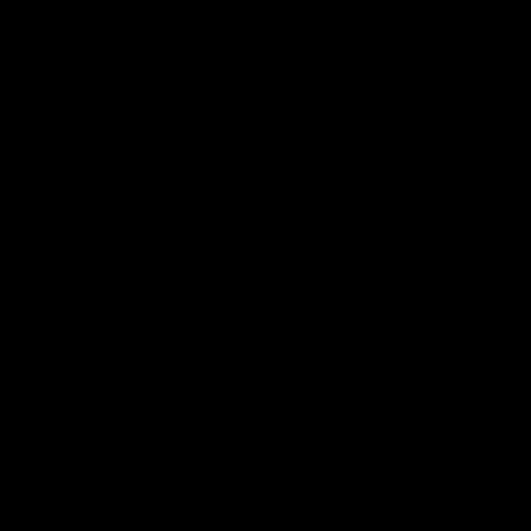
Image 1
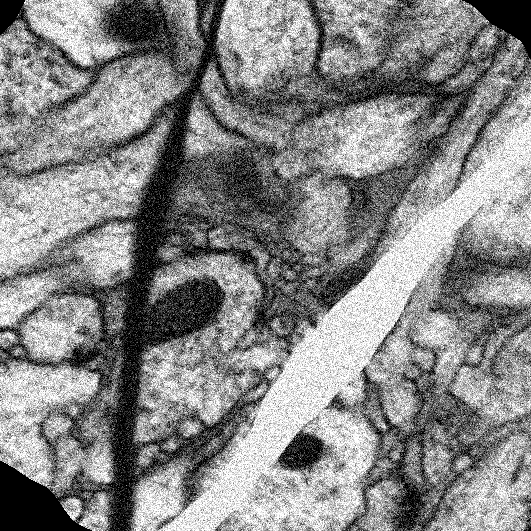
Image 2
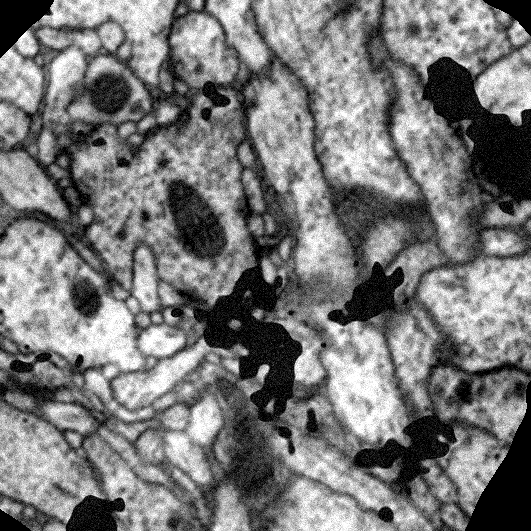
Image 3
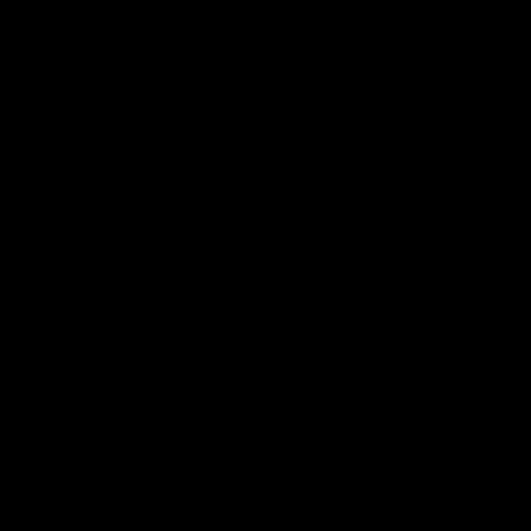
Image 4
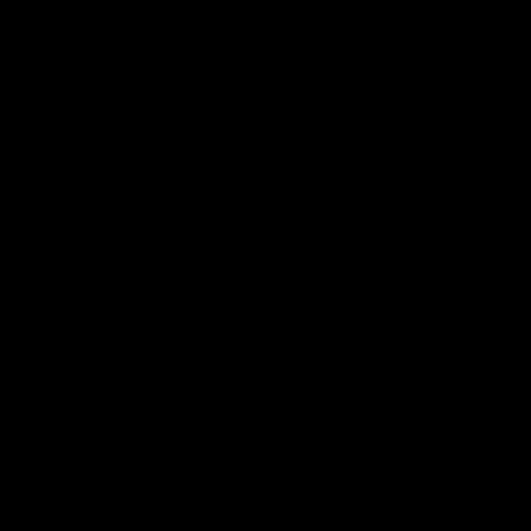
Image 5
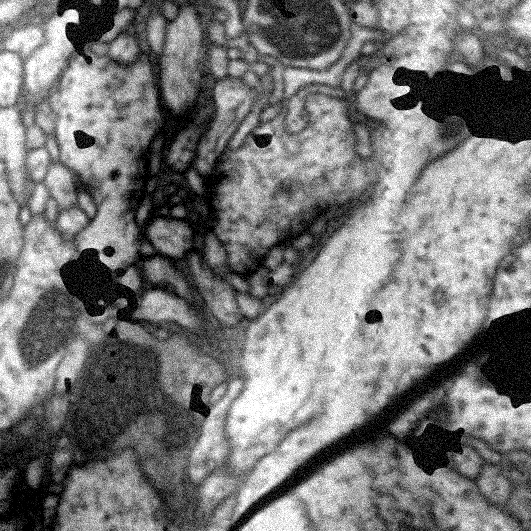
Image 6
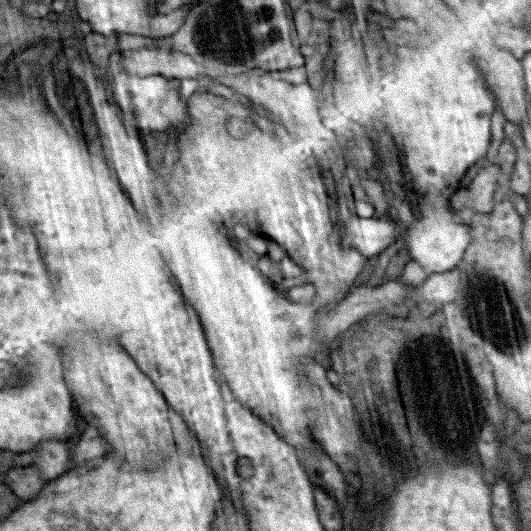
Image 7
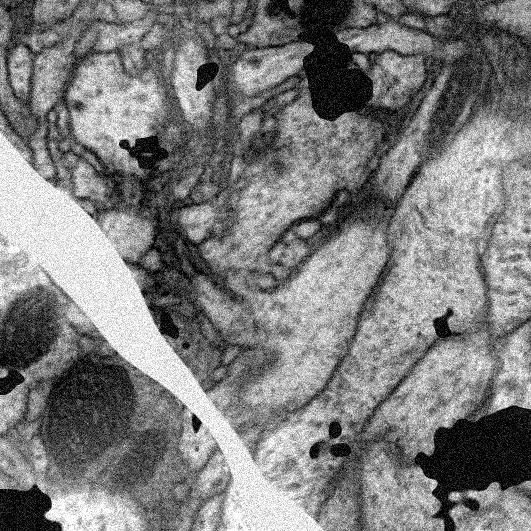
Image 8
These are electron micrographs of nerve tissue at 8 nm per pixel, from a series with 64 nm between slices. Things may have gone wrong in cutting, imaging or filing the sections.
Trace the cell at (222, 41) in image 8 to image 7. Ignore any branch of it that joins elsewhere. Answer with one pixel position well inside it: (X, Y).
(298, 74)

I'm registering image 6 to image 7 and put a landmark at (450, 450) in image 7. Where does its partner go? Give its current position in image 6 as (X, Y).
(99, 457)

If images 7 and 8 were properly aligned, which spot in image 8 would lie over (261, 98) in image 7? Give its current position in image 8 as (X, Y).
(290, 71)

